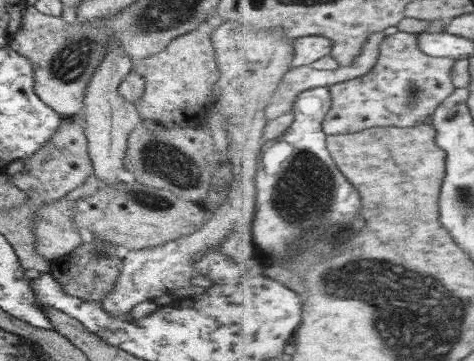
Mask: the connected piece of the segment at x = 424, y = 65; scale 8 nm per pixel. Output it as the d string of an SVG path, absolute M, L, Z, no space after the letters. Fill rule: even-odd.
M398 32L393 35L387 36L382 41L381 46L381 55L379 58L379 63L366 75L360 78L356 78L350 81L344 81L341 84L332 85L332 94L335 102L333 103L333 107L331 111L328 113L327 119L325 120L324 126L325 131L329 135L349 135L356 132L363 132L364 130L368 130L370 128L378 128L378 127L414 127L425 124L426 118L428 116L433 116L436 111L439 110L441 105L447 100L449 96L452 96L457 86L453 80L453 70L455 70L455 64L457 64L458 59L449 57L449 56L430 56L428 53L425 53L423 49L417 45L417 36L413 33L409 32Z

